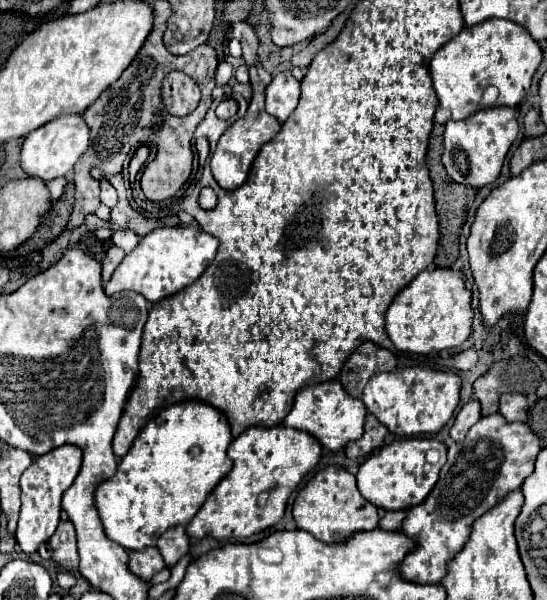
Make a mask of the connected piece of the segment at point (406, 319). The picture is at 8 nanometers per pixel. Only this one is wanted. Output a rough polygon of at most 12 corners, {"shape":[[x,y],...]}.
{"shape":[[430,267],[394,297],[398,351],[460,347],[474,309],[462,271]]}

